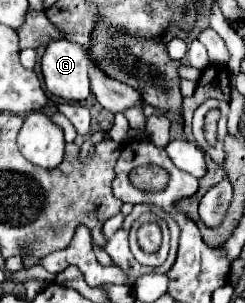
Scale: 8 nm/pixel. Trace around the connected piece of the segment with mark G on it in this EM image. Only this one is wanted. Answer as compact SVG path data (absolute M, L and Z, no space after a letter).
M68 39L52 41L42 57L46 89L66 101L84 101L90 95L88 65L82 45Z

